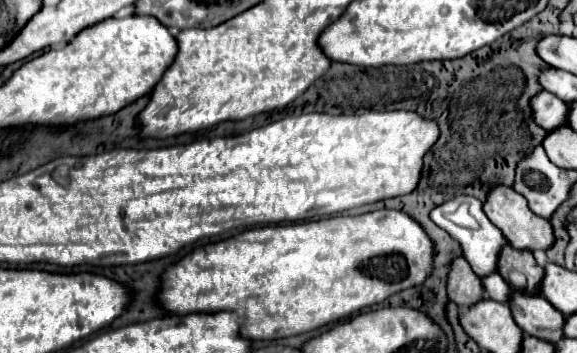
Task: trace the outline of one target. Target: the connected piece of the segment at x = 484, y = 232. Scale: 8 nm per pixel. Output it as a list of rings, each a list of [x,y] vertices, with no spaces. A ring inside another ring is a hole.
[[[457,196],[457,199],[447,201],[447,203],[439,205],[437,209],[433,209],[433,211],[431,211],[431,221],[437,223],[441,229],[445,229],[451,237],[455,237],[455,239],[461,243],[461,247],[463,247],[463,257],[469,261],[469,265],[471,265],[471,269],[477,273],[477,277],[483,279],[483,277],[487,277],[487,275],[491,275],[491,273],[497,271],[499,253],[501,253],[501,249],[505,247],[507,239],[505,239],[503,233],[501,233],[501,231],[499,231],[499,229],[489,221],[489,219],[487,219],[487,215],[483,213],[483,205],[481,205],[481,201],[477,201],[477,199],[473,199],[471,196]],[[461,203],[467,203],[467,205],[469,205],[469,213],[471,213],[471,217],[479,223],[477,229],[467,229],[467,227],[455,225],[453,221],[447,219],[447,213],[453,213],[455,209],[459,209]]]

